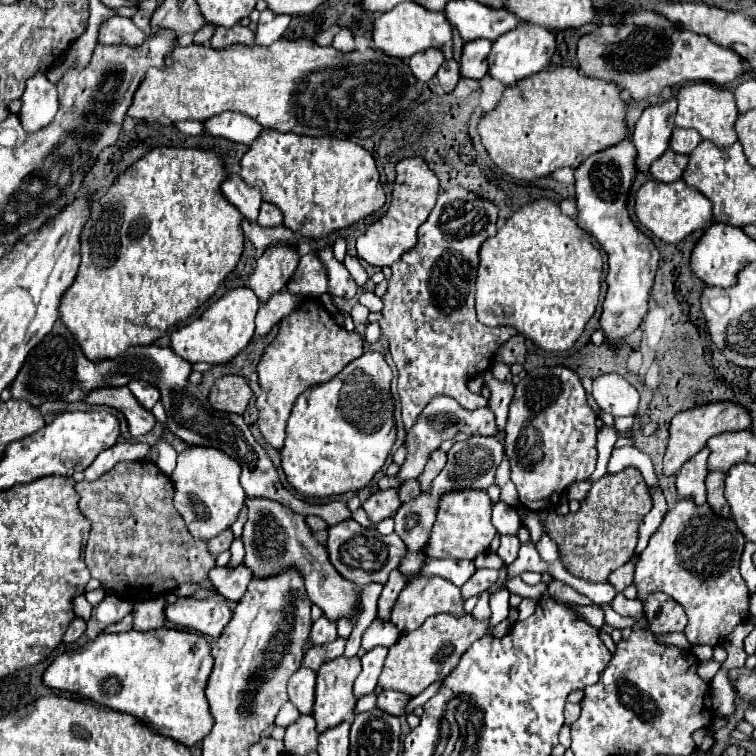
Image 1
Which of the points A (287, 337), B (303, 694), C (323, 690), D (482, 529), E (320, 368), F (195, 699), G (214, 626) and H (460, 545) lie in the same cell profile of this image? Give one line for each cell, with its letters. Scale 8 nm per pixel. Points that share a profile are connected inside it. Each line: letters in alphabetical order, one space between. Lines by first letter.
A E
B
C
D H
F
G

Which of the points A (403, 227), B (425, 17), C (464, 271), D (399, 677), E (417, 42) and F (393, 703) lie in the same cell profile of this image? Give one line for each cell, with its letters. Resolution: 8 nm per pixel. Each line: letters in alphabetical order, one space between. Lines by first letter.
A
B E
C
D
F

